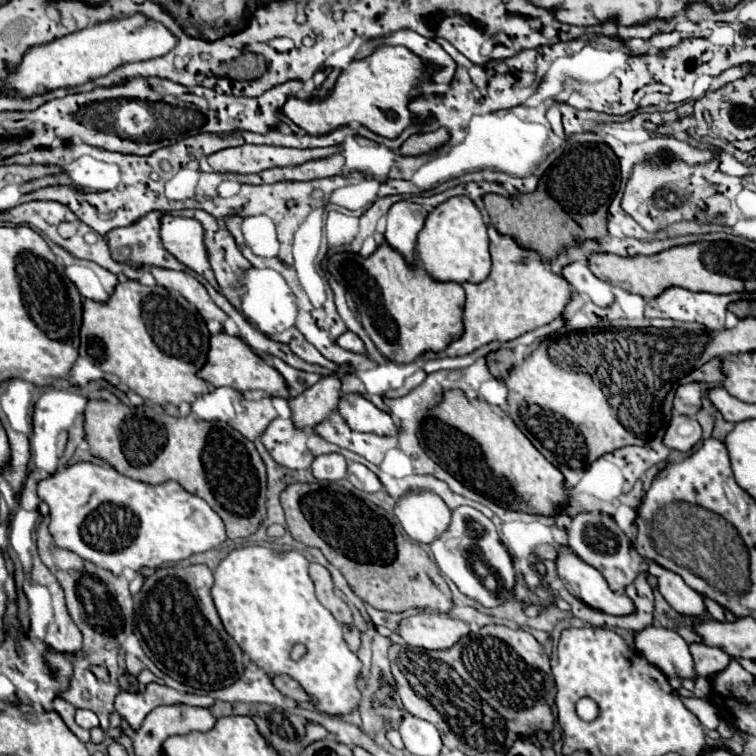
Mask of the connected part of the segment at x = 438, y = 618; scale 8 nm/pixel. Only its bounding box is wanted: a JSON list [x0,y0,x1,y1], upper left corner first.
[397,612,469,650]

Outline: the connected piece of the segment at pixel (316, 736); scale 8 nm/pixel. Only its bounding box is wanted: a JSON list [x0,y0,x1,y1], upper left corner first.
[305,722,327,746]

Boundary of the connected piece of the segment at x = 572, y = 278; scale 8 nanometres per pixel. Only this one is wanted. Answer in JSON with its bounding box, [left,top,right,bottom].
[563,262,613,306]

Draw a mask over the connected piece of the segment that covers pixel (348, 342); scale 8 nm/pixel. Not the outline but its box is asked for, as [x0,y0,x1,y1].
[337,330,365,354]

